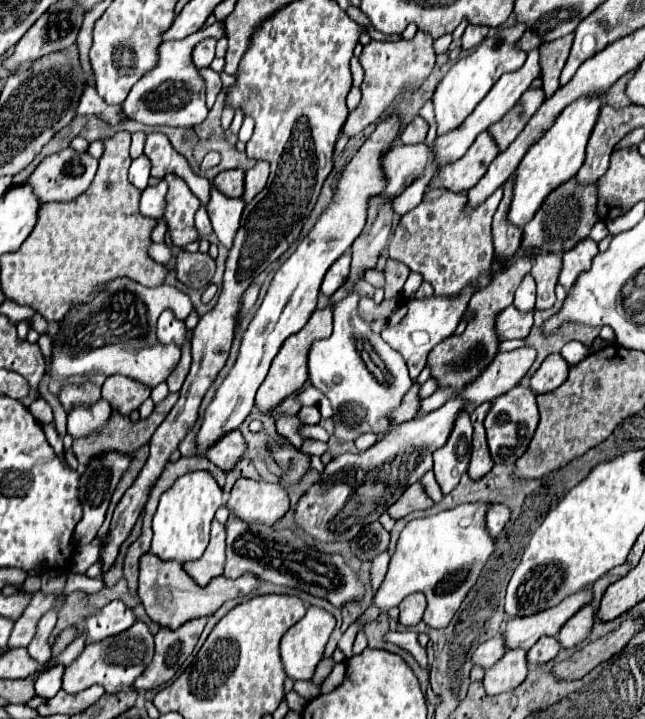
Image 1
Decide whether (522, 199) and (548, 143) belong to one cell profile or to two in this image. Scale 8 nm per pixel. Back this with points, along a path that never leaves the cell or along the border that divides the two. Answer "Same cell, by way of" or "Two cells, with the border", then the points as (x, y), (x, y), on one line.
Same cell, by way of (539, 171)

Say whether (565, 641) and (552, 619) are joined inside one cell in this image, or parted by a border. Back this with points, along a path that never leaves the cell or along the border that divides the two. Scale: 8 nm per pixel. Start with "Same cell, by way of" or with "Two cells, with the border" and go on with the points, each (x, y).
Two cells, with the border (557, 636), (558, 631), (560, 631), (560, 629), (568, 622), (568, 619), (572, 618), (572, 615), (575, 615), (584, 605), (591, 603)

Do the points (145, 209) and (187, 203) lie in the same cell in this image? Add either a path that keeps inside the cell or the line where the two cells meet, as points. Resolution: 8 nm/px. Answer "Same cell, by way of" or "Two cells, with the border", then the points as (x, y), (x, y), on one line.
Two cells, with the border (163, 218), (165, 208), (168, 206), (167, 196), (169, 189), (168, 182), (164, 178)

